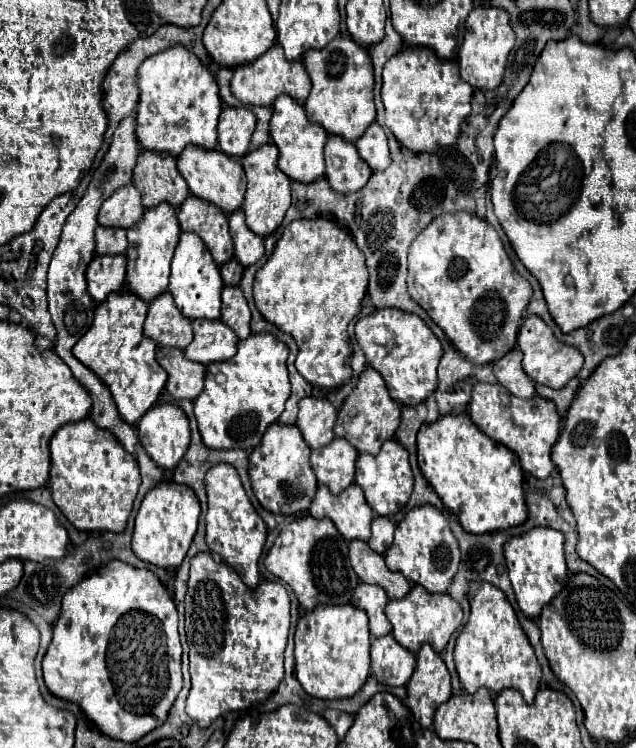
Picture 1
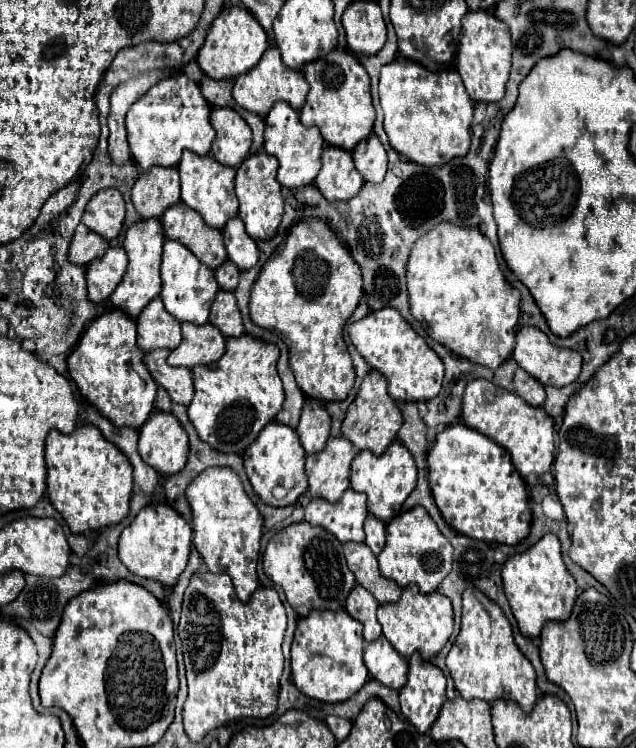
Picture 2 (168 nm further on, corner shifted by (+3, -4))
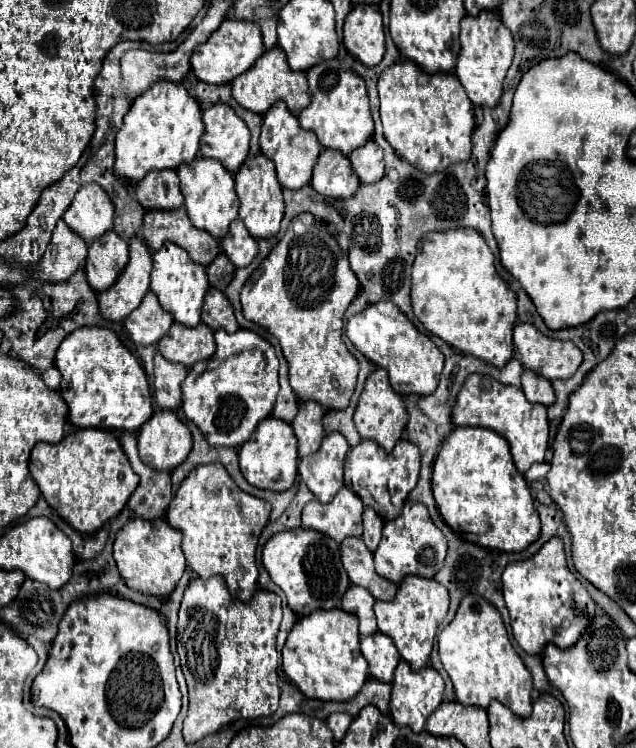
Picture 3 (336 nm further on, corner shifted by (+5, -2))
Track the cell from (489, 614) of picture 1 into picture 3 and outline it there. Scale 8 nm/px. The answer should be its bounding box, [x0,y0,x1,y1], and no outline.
[437,594,531,718]

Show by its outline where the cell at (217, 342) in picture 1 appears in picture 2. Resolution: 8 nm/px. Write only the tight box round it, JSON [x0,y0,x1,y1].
[167,322,227,368]

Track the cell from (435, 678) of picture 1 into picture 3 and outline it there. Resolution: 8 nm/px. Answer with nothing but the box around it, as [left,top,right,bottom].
[389,660,445,732]

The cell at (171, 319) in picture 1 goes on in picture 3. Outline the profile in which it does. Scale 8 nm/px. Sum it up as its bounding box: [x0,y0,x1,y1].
[123,290,173,346]

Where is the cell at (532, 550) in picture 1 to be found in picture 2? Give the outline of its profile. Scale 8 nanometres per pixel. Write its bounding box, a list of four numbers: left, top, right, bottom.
[503,534,577,638]

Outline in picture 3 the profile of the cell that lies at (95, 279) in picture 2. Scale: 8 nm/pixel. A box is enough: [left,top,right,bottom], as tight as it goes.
[85,230,129,292]

